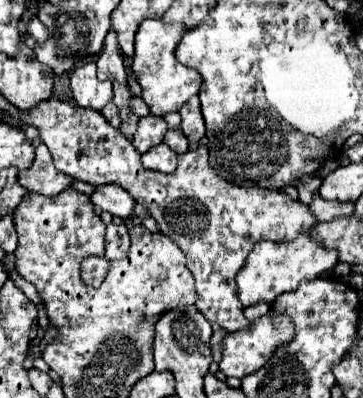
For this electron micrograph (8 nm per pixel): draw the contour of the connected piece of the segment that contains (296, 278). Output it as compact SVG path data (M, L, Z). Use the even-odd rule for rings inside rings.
M304 232L292 242L270 242L262 240L254 246L254 250L248 254L244 266L240 268L236 282L238 282L238 298L244 308L266 302L268 306L274 304L274 300L284 294L298 288L302 280L316 280L320 274L330 272L338 262L336 252L328 252L320 244L310 240L310 234Z

